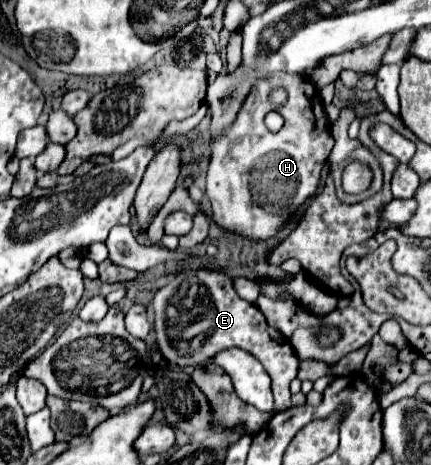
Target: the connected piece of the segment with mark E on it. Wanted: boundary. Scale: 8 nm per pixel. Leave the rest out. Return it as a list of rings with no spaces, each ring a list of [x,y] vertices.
[[[196,269],[192,273],[182,271],[170,277],[170,281],[154,295],[154,333],[162,355],[170,363],[182,367],[212,359],[218,351],[230,347],[240,347],[252,353],[272,377],[276,411],[286,411],[292,407],[290,381],[296,377],[298,369],[298,359],[292,345],[284,339],[284,335],[280,335],[280,331],[268,327],[256,305],[236,295],[230,277],[210,269]]]

